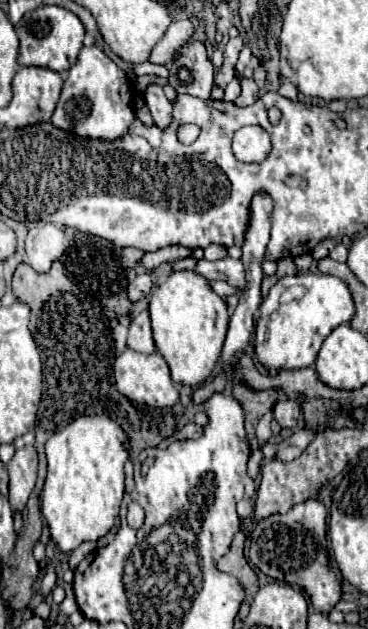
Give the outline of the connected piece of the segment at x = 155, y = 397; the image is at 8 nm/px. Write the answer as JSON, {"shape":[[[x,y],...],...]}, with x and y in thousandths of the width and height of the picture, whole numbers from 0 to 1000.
{"shape":[[[340,555],[318,568],[307,590],[313,590],[318,622],[334,625],[367,644],[399,644],[399,647],[427,647],[427,650],[470,650],[486,641],[486,622],[476,618],[470,606],[465,606],[459,580],[432,561],[394,564],[394,561],[372,561],[361,555]]]}

